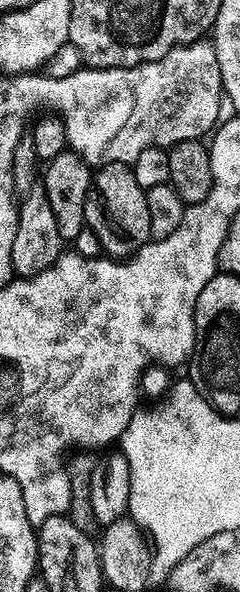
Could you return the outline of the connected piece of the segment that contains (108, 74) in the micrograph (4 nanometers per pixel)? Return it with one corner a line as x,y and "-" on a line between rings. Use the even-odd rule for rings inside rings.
210,41
173,47
163,59
135,67
73,71
70,99
66,99
66,83
38,73
38,95
42,95
42,109
60,113
62,119
70,116
70,122
64,125
69,150
81,155
94,169
109,163
133,164
149,147
169,149
180,141
209,136
219,122
218,114
224,105
220,65
-
79,78
86,79
86,95
74,95

